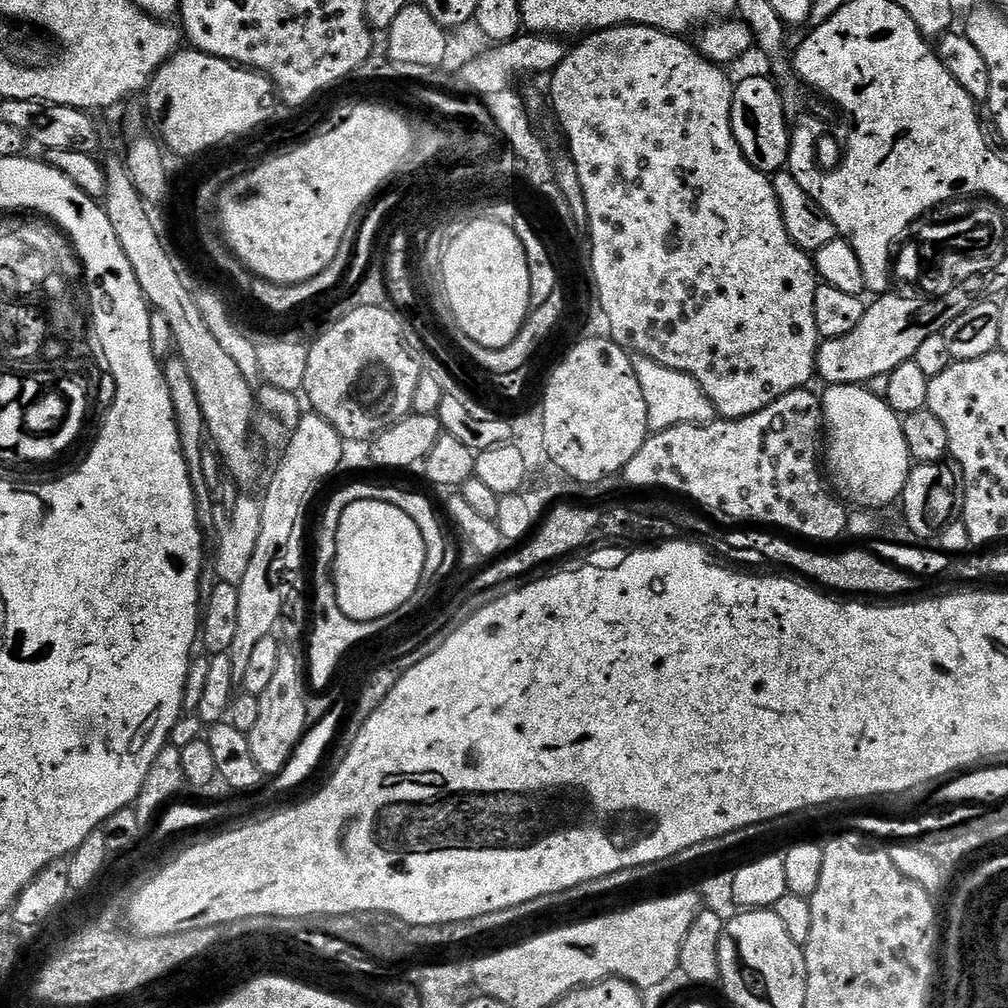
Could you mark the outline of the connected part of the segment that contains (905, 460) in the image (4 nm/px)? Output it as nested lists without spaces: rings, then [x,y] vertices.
[[[833,384],[823,389],[825,392],[822,392],[822,415],[823,431],[826,433],[826,468],[835,491],[845,501],[853,500],[856,503],[855,507],[860,510],[881,510],[880,508],[894,503],[895,500],[897,503],[903,497],[906,478],[913,470],[914,461],[906,446],[906,434],[901,417],[890,407],[883,395],[876,393],[875,396],[870,389],[871,387],[859,384]]]

